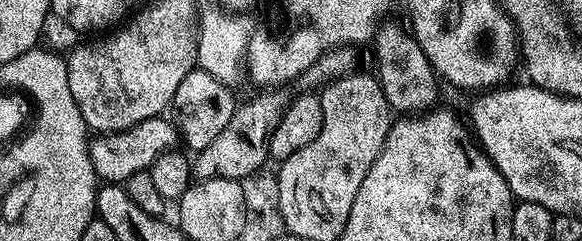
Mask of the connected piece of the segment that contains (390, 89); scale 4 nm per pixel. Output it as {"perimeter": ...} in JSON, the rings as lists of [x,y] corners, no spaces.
{"perimeter":[[[398,27],[379,28],[372,41],[374,59],[378,62],[376,78],[382,85],[382,92],[388,101],[391,112],[402,117],[418,117],[429,112],[438,99],[440,80],[435,75],[426,54],[413,39],[413,36]]]}

